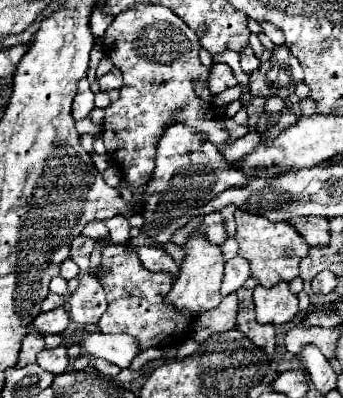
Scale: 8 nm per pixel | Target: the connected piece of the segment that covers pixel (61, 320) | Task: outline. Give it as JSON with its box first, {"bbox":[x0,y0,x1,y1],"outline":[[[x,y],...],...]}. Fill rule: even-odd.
{"bbox":[33,307,69,335],"outline":[[[57,307],[57,309],[51,309],[51,311],[35,317],[33,327],[37,327],[37,331],[41,331],[41,335],[65,333],[69,329],[69,315],[63,307]]]}

